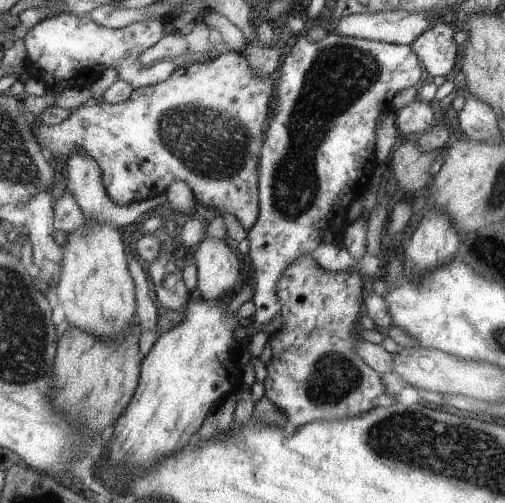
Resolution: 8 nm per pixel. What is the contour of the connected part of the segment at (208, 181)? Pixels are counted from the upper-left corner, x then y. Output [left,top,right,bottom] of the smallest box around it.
[32,52,276,230]

